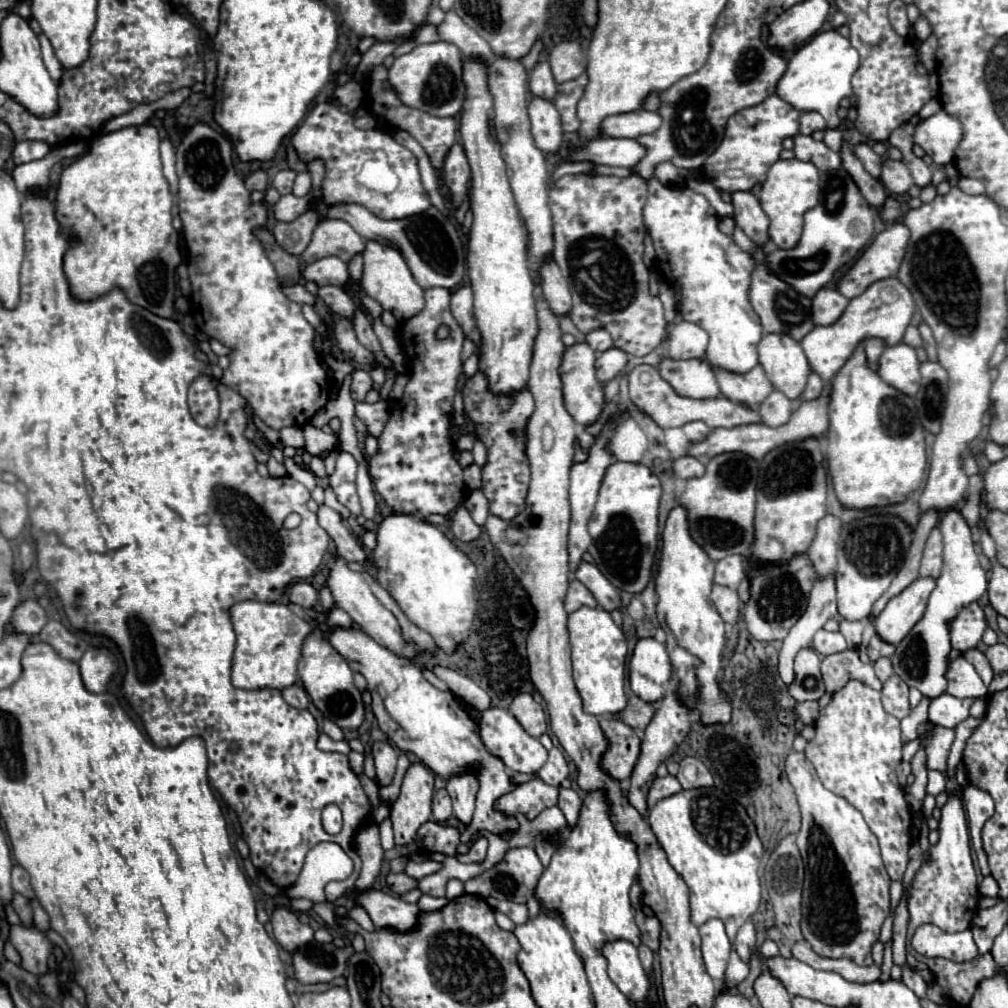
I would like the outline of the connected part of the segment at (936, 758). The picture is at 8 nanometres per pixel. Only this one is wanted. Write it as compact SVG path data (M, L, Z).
M925 721L929 729L919 735L921 739L921 749L927 755L925 767L929 771L947 771L947 757L949 749L955 741L955 729L945 729L941 725L935 725L931 721Z

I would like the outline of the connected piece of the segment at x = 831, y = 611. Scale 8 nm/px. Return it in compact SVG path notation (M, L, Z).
M833 575L817 581L813 585L809 605L805 613L799 617L799 621L793 625L789 635L783 639L783 647L779 651L779 675L785 685L793 683L793 659L795 655L811 647L813 635L837 615L835 605L835 579Z

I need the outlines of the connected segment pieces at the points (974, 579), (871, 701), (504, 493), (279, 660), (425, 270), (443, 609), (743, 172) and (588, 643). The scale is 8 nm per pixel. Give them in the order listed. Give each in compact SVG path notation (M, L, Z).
M947 511L941 517L939 531L943 535L945 543L945 563L941 577L937 579L937 585L933 593L929 595L927 609L917 621L917 625L907 633L907 637L897 645L897 651L891 659L895 673L909 685L923 693L927 699L935 699L945 693L947 689L947 667L949 667L949 653L951 653L951 639L949 639L949 625L959 615L959 611L971 603L975 603L985 591L987 591L987 575L979 565L979 557L973 549L973 537L971 529L961 517L959 511Z
M849 681L833 695L833 701L821 709L815 721L815 733L815 739L805 747L805 755L813 763L821 783L863 813L869 829L879 839L889 877L901 879L909 861L911 811L895 775L903 749L899 719L885 713L879 691L861 681Z
M477 371L467 379L463 389L463 403L467 417L475 423L475 435L487 447L487 463L483 465L483 487L489 501L491 515L501 519L513 519L521 509L525 509L525 497L529 489L529 459L525 455L527 435L525 427L529 417L533 415L533 395L529 389L521 389L511 395L491 393L489 381L483 371Z
M241 601L231 609L231 621L237 635L233 655L231 681L237 689L285 689L297 681L297 661L301 657L301 643L311 633L311 625L297 617L283 603Z
M321 201L317 205L317 211L321 217L333 217L333 219L347 221L367 241L377 241L381 245L397 247L401 251L401 255L405 257L407 267L411 269L415 281L423 289L431 289L431 287L453 289L461 283L461 279L465 275L465 251L463 251L463 243L459 239L459 233L453 227L453 223L437 207L429 207L425 213L415 215L415 217L393 219L393 221L379 219L377 215L373 215L371 211L367 211L361 205L325 207L325 203Z
M393 515L385 517L377 529L377 547L373 551L373 561L377 565L377 581L379 585L389 591L389 595L397 601L401 611L407 615L411 623L419 629L427 631L435 645L445 651L447 655L455 653L457 647L469 637L471 623L475 617L475 577L477 569L469 561L465 553L461 553L435 525L425 523L413 515Z
M769 95L763 103L737 111L727 121L721 145L703 165L705 177L721 191L751 191L757 183L765 181L767 169L779 159L783 137L795 137L799 133L799 117L801 113L777 95Z
M581 607L569 615L569 639L573 659L573 679L589 715L619 713L627 705L625 697L625 659L627 641L623 631L613 623L611 615L601 607Z

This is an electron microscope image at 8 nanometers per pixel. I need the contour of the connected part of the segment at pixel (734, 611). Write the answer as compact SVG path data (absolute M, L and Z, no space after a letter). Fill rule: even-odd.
M713 585L711 601L727 625L735 625L739 621L739 607L741 605L739 605L739 595L735 589L729 589L723 585Z

